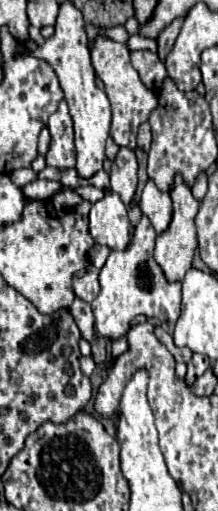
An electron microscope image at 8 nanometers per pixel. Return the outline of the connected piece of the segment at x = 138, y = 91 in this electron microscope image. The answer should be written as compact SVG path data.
M98 37L94 41L94 49L92 49L92 65L94 65L96 75L102 79L104 93L112 105L110 137L114 139L116 145L136 149L136 131L138 131L140 123L148 121L150 113L158 107L156 95L142 85L136 69L130 65L130 51L126 49L124 43L114 43L106 37Z

